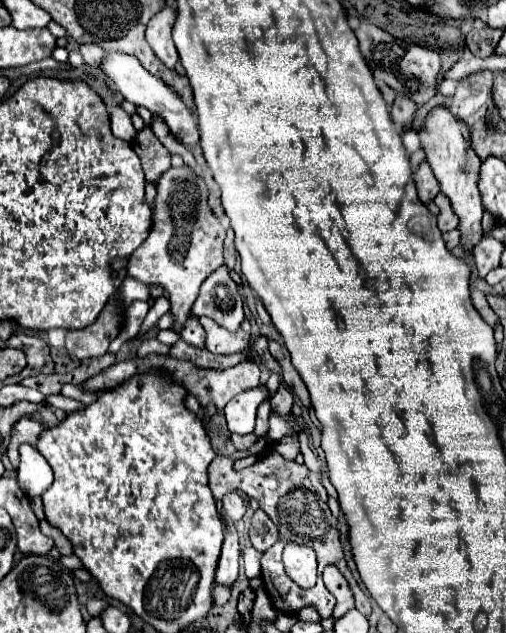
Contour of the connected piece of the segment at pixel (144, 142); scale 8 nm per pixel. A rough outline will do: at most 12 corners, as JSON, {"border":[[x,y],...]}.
{"border":[[147,127],[131,141],[151,185],[171,167],[169,151]]}

